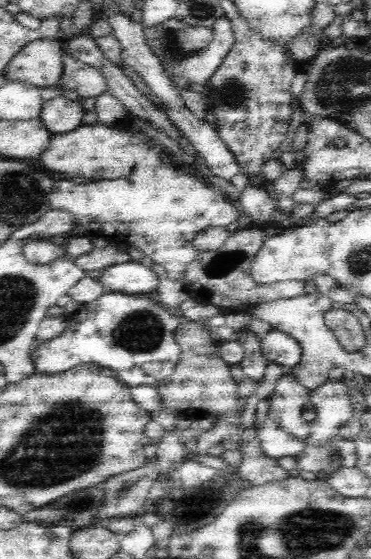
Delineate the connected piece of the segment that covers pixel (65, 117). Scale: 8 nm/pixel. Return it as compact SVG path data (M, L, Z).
M57 97L44 104L39 119L53 135L57 135L81 127L86 113L82 101L70 101Z

